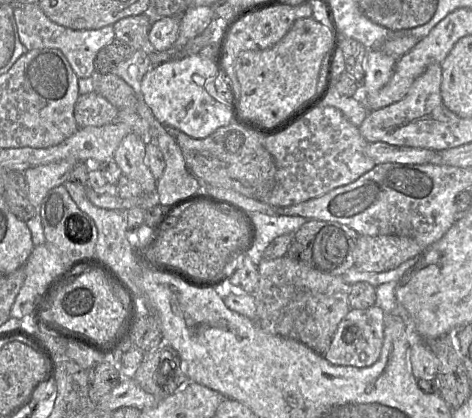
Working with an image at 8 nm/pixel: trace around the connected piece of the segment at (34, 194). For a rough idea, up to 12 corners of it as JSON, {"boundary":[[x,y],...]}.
{"boundary":[[77,160],[23,172],[30,203],[38,208],[49,190],[69,180]]}

